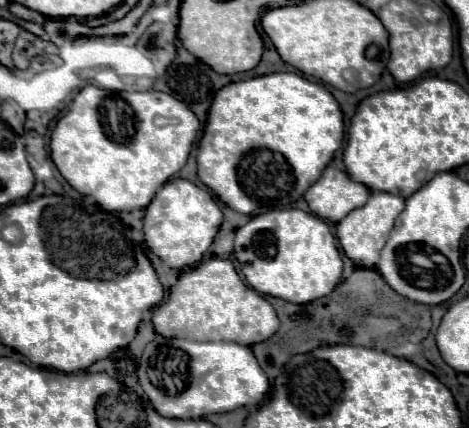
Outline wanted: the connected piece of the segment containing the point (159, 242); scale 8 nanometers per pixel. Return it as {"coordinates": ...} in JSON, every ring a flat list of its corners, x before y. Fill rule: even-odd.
{"coordinates":[[187,179,167,181,153,201,149,203,143,217,145,243,167,267,189,267,201,261,203,253,213,243,219,227,223,223,223,213,215,199]]}

